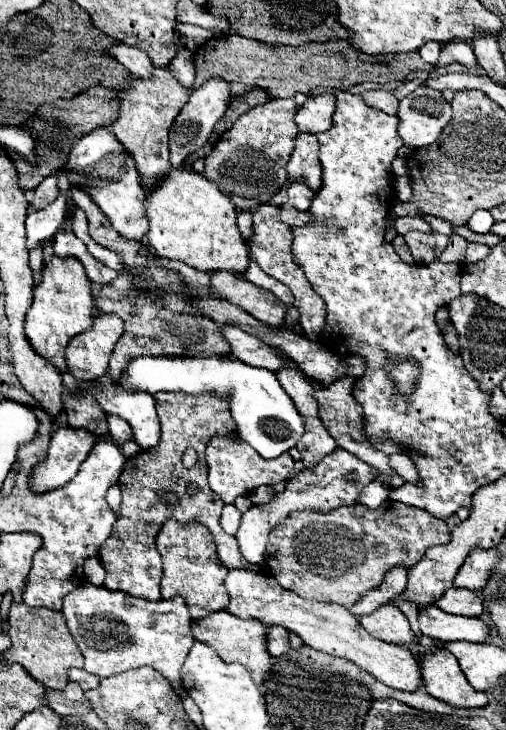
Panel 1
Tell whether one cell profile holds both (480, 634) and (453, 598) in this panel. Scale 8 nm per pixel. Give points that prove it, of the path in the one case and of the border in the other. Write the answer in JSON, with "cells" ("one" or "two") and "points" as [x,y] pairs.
{"cells":"two","points":[[436,604],[436,607],[439,607],[440,609],[442,609],[442,611],[445,611],[446,613],[463,615],[466,617],[479,617]]}

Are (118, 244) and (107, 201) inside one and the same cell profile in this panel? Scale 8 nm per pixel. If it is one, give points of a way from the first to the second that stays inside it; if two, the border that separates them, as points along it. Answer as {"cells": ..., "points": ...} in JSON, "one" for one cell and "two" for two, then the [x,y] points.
{"cells":"two","points":[[82,190],[87,190],[88,195],[94,199],[98,207],[111,221],[112,227],[117,231],[118,235],[121,235],[124,239],[140,242]]}

